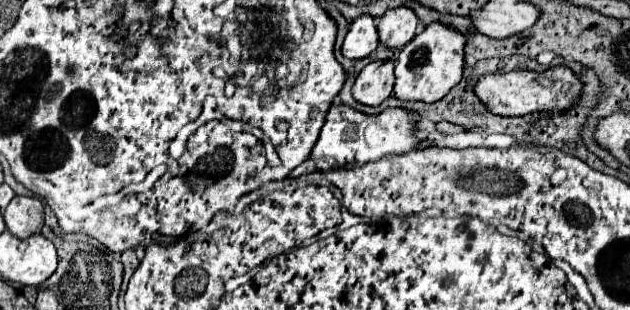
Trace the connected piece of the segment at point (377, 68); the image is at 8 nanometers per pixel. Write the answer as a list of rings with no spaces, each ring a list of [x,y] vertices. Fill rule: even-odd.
[[[374,60],[368,66],[364,66],[362,72],[358,74],[352,94],[360,104],[378,106],[392,94],[394,82],[396,82],[394,62]]]

